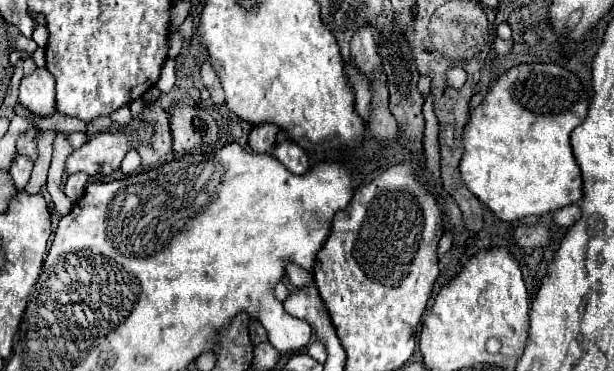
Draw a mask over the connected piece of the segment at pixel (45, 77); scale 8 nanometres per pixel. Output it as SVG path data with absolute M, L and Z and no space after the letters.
M34 71L24 77L18 89L18 101L32 113L48 117L56 113L54 77L48 71Z

